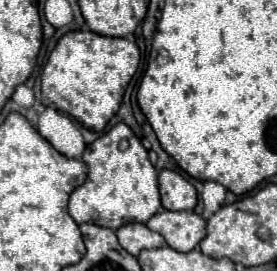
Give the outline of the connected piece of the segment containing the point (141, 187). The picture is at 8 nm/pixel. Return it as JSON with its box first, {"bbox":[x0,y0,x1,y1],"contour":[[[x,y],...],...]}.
{"bbox":[68,124,160,230],"contour":[[[116,124],[104,136],[86,146],[82,160],[88,166],[88,176],[82,186],[70,194],[68,212],[82,224],[92,222],[104,228],[118,230],[128,222],[146,222],[160,210],[160,194],[156,168],[148,160],[148,150],[126,124]]]}

